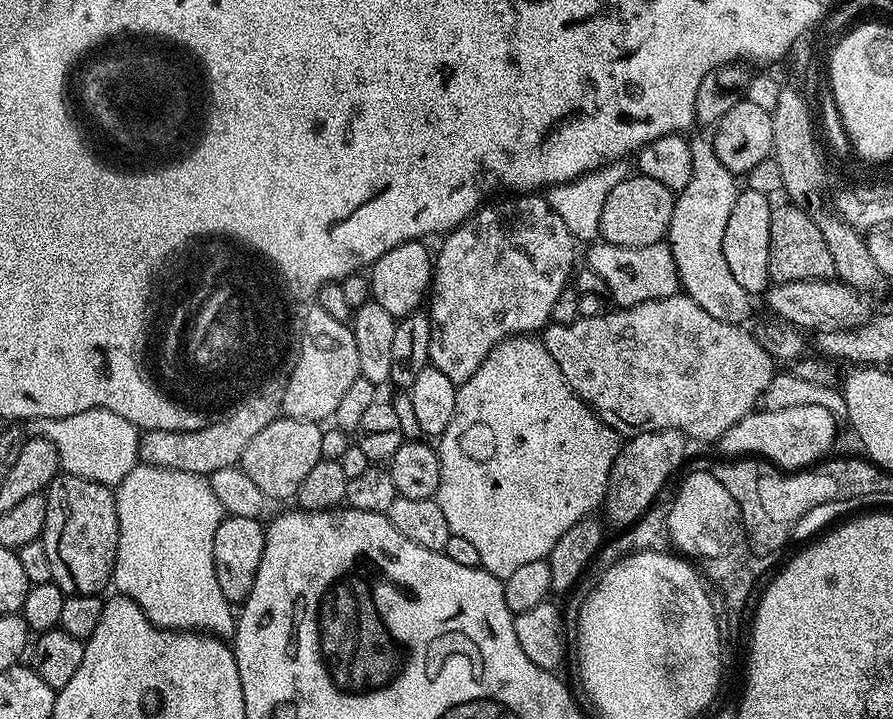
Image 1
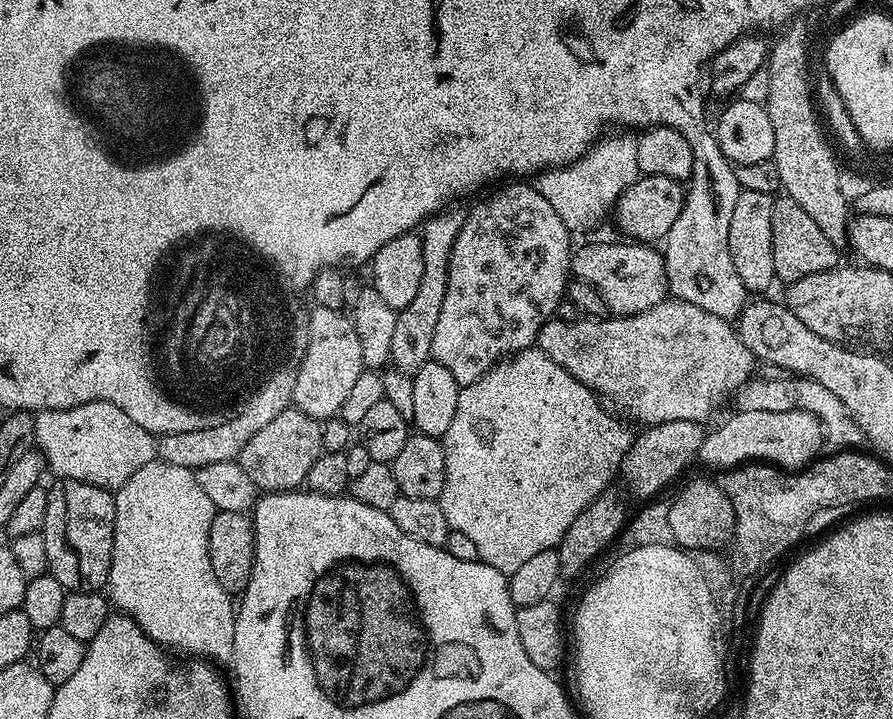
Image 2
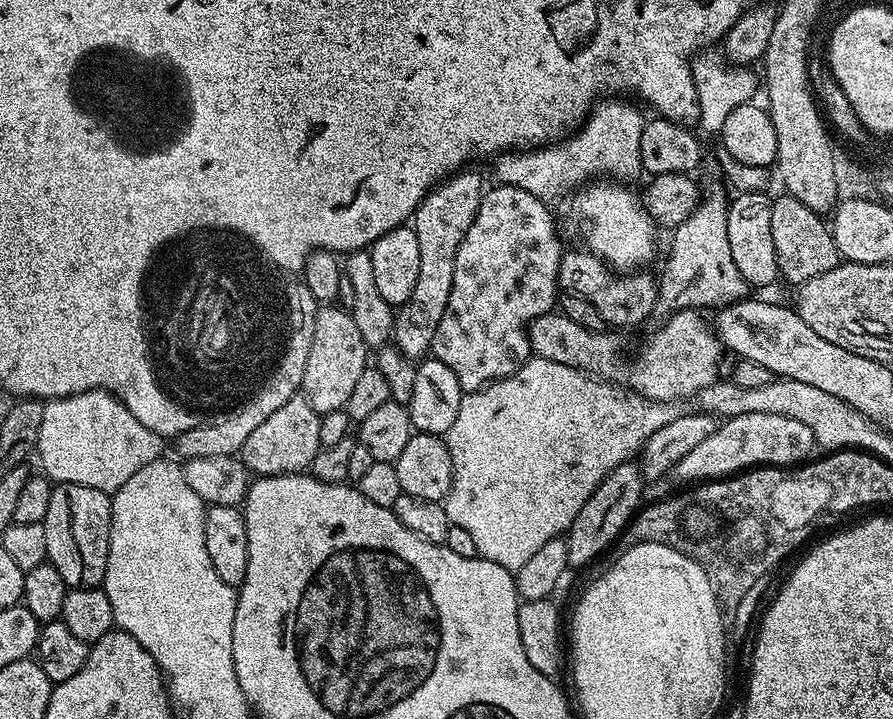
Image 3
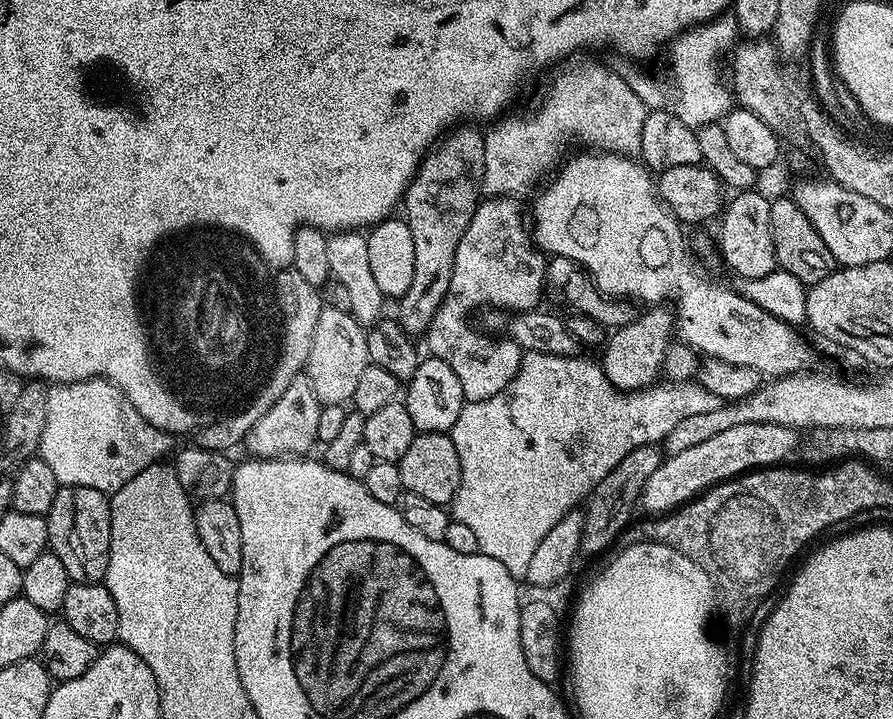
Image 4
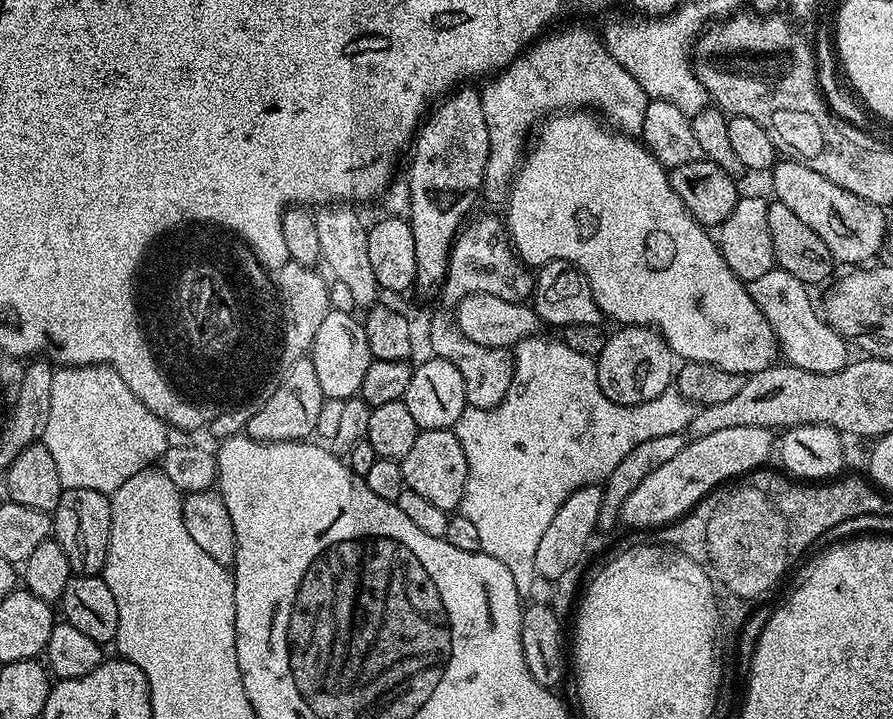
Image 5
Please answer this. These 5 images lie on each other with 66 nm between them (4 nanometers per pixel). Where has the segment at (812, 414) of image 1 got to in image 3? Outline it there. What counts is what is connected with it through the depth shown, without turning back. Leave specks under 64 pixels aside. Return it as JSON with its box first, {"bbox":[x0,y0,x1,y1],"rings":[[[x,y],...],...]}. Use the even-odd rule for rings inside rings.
{"bbox":[674,414,814,482],"rings":[[[782,414],[729,416],[716,427],[710,438],[702,438],[686,458],[676,463],[674,476],[680,480],[716,482],[757,466],[796,466],[813,455],[812,448],[814,441],[810,426],[794,418]]]}

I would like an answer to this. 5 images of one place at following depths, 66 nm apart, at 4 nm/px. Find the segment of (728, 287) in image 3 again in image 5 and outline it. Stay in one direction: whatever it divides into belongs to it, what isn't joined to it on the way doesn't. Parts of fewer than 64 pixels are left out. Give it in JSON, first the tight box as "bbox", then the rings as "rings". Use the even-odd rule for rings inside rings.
{"bbox":[595,324,674,406],"rings":[[[637,324],[620,326],[609,335],[606,346],[602,346],[602,354],[595,357],[596,373],[598,374],[598,386],[606,398],[613,400],[615,404],[634,406],[635,404],[650,404],[658,394],[669,391],[674,384],[674,376],[669,372],[656,372],[656,340],[658,344],[658,332],[654,328],[643,328]]]}

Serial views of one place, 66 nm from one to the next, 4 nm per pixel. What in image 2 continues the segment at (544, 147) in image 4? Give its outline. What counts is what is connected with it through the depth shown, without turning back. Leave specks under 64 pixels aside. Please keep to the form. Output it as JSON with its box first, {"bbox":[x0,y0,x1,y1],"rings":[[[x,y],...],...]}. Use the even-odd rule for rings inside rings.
{"bbox":[534,130,642,234],"rings":[[[628,130],[617,133],[617,136],[601,135],[588,152],[579,156],[573,164],[543,169],[535,177],[534,187],[538,194],[542,194],[542,198],[554,206],[554,214],[562,218],[564,225],[573,234],[594,227],[606,212],[611,213],[617,198],[642,175],[638,170],[636,136]]]}

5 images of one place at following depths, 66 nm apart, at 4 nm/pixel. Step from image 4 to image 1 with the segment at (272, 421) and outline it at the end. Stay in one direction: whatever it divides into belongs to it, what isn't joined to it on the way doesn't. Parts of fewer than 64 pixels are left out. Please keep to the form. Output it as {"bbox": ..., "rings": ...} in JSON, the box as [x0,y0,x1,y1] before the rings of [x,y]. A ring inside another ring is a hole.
{"bbox":[239,415,322,500],"rings":[[[281,415],[266,430],[258,430],[242,454],[239,467],[254,481],[254,486],[262,490],[269,500],[289,500],[296,495],[298,486],[310,474],[310,469],[318,466],[322,459],[322,428],[315,420],[295,420]]]}

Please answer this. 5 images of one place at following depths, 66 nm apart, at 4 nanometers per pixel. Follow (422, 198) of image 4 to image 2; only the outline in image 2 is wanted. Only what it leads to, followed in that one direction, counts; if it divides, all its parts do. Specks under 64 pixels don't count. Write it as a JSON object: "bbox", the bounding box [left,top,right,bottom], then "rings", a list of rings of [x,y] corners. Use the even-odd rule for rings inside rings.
{"bbox":[390,206,465,377],"rings":[[[449,206],[443,212],[429,216],[419,229],[422,242],[422,283],[418,286],[410,306],[399,309],[394,322],[394,335],[390,345],[391,367],[402,374],[413,377],[422,366],[432,359],[432,343],[434,342],[434,325],[438,323],[438,314],[442,311],[442,301],[446,299],[446,282],[450,274],[450,254],[454,250],[454,242],[458,238],[458,230],[464,225],[465,209]]]}

